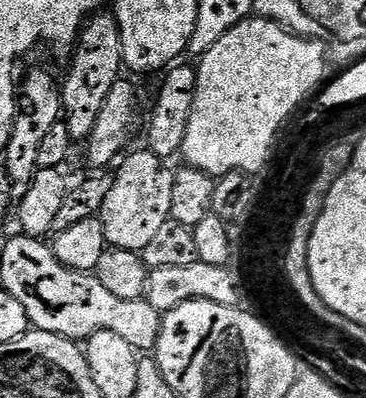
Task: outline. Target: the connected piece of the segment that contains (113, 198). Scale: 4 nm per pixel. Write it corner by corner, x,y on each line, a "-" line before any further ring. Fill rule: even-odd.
147,148
131,154
119,163
120,171
116,178
111,179
112,187
98,217
104,226
104,241
109,247
142,252
146,244
150,244
150,240
154,240
154,236
161,231
162,224
171,219
176,176
173,167
168,167
171,165
165,159

